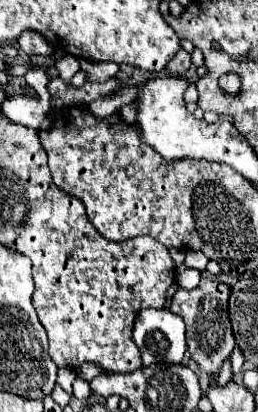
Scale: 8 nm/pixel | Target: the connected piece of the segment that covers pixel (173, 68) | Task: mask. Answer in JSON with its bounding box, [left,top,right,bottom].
[165,50,191,76]

